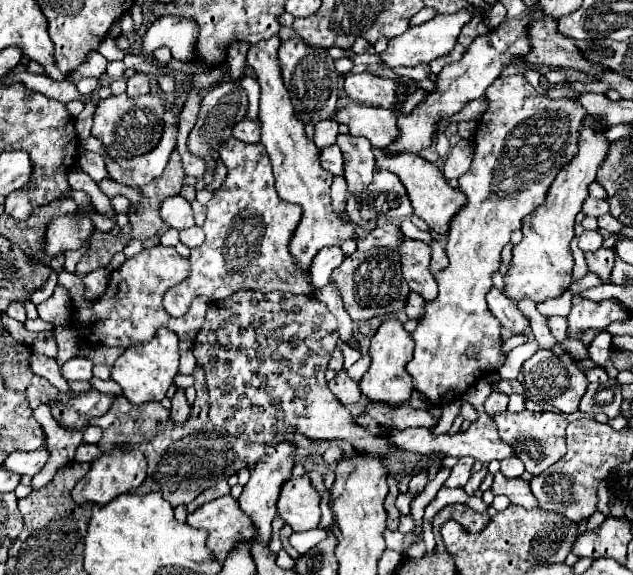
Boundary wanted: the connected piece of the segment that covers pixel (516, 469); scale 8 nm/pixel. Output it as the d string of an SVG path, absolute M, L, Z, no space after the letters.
M510 457L510 459L502 461L500 471L506 473L506 477L520 477L524 473L524 465L522 465L522 461L518 461L518 457Z

